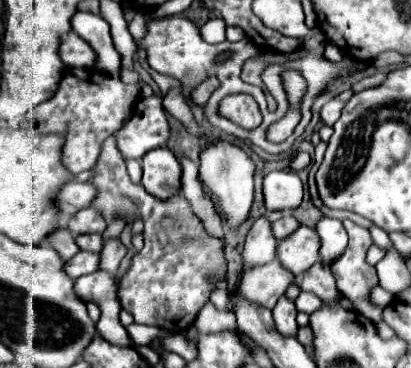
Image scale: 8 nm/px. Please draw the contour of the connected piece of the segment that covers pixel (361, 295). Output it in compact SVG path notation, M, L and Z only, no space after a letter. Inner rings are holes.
M344 221L344 229L348 231L350 243L348 243L346 251L342 253L342 257L332 263L332 273L334 273L334 277L336 277L338 291L344 293L344 297L352 301L354 309L358 309L360 313L364 313L364 315L366 315L368 319L372 319L374 323L378 323L378 321L382 321L382 307L378 307L378 305L374 305L374 303L370 301L370 291L378 285L378 275L376 275L376 269L366 263L366 251L368 251L368 247L372 245L372 237L370 237L368 229L358 227L358 225L354 225L352 221Z

